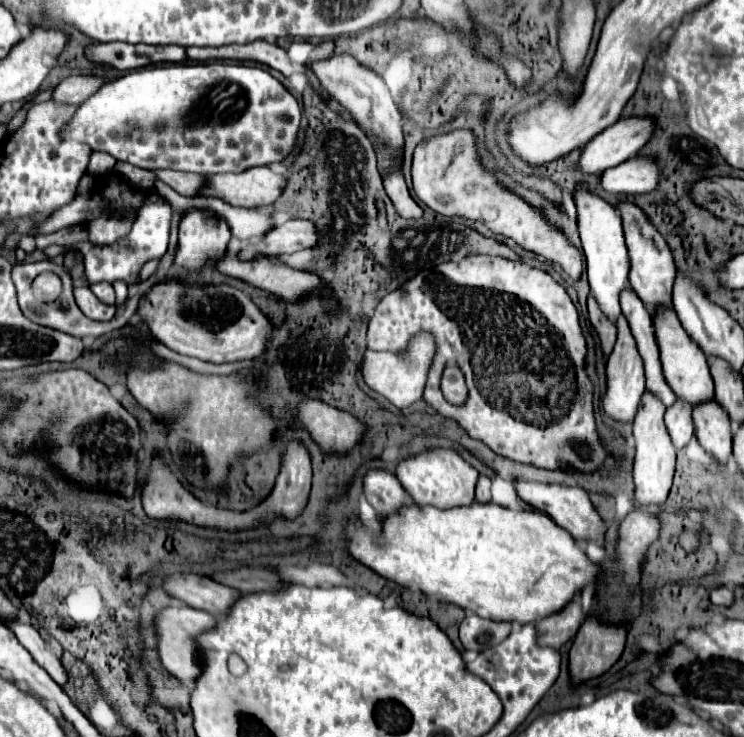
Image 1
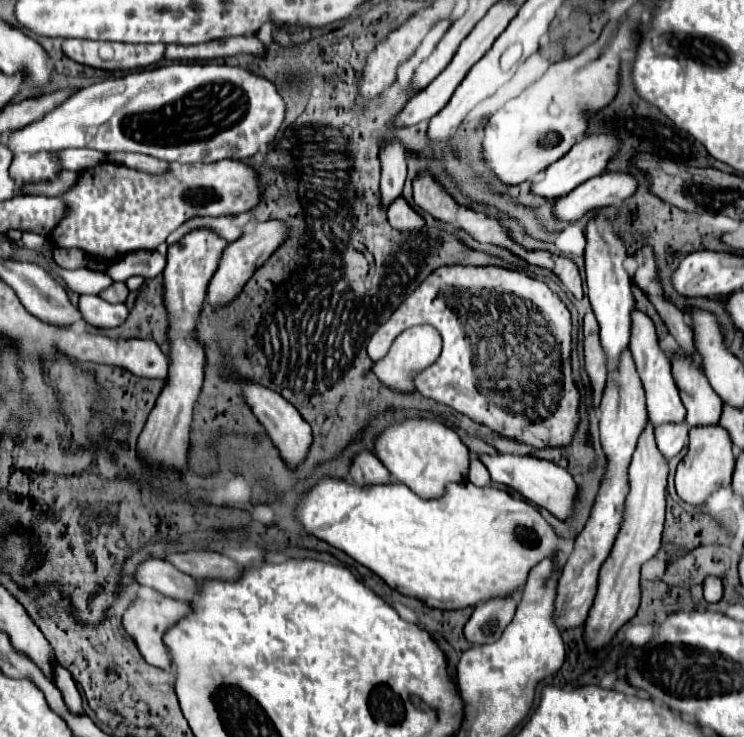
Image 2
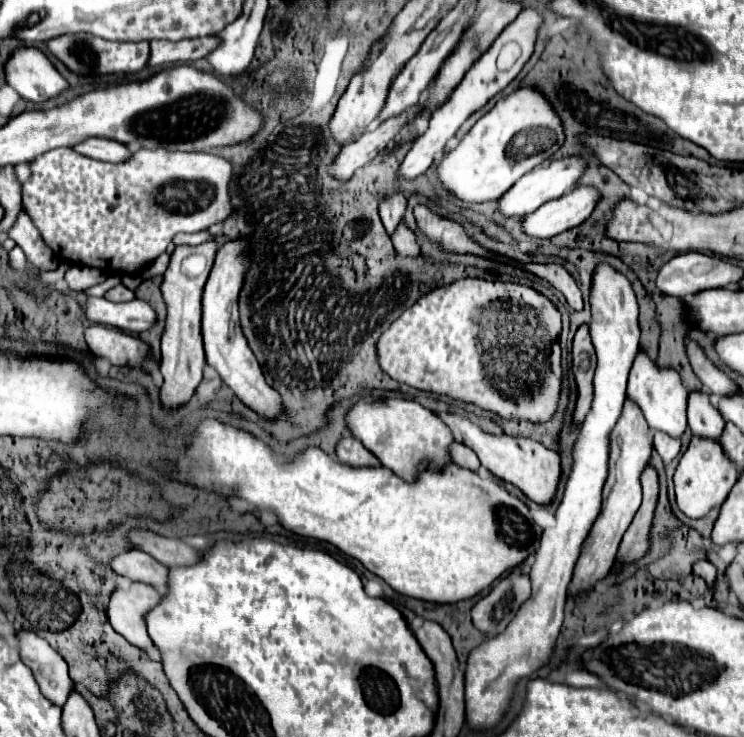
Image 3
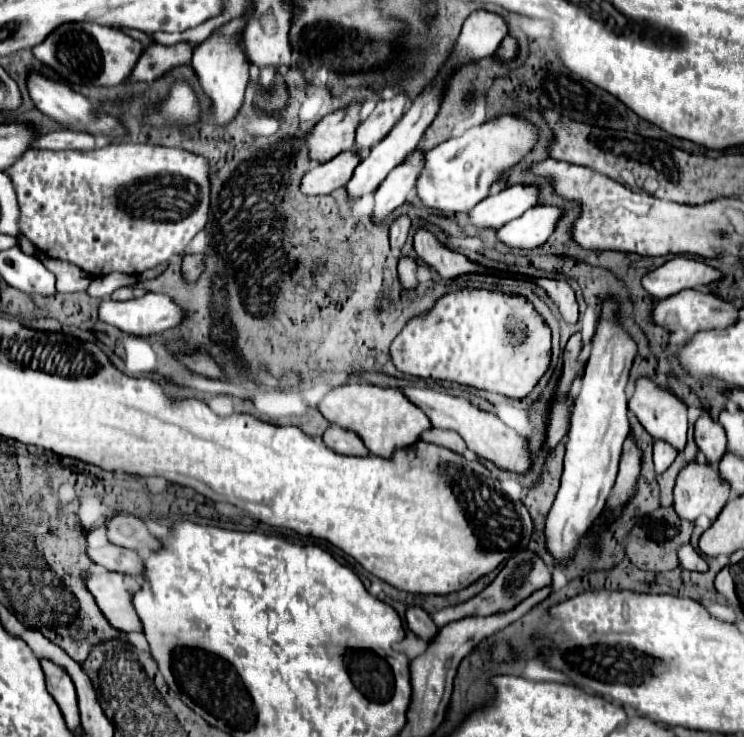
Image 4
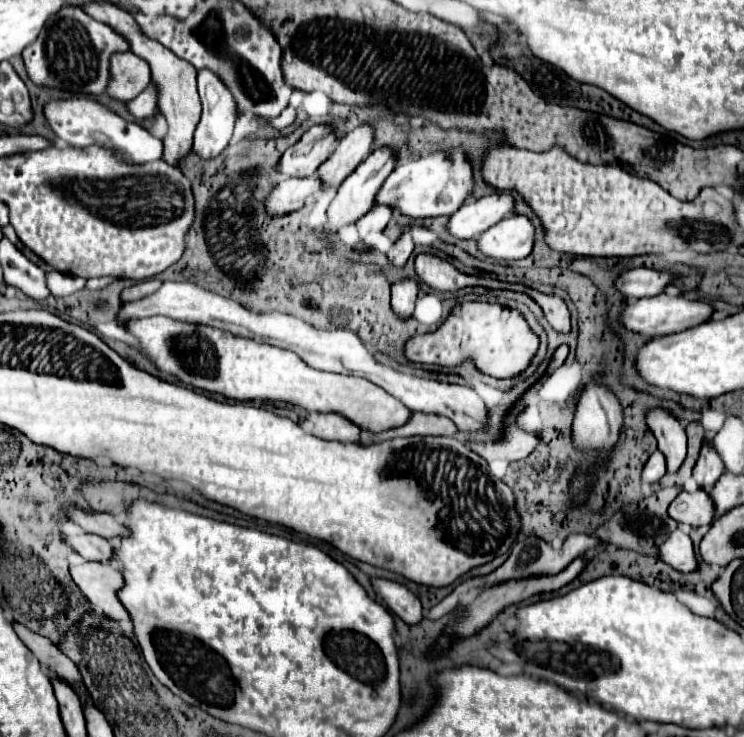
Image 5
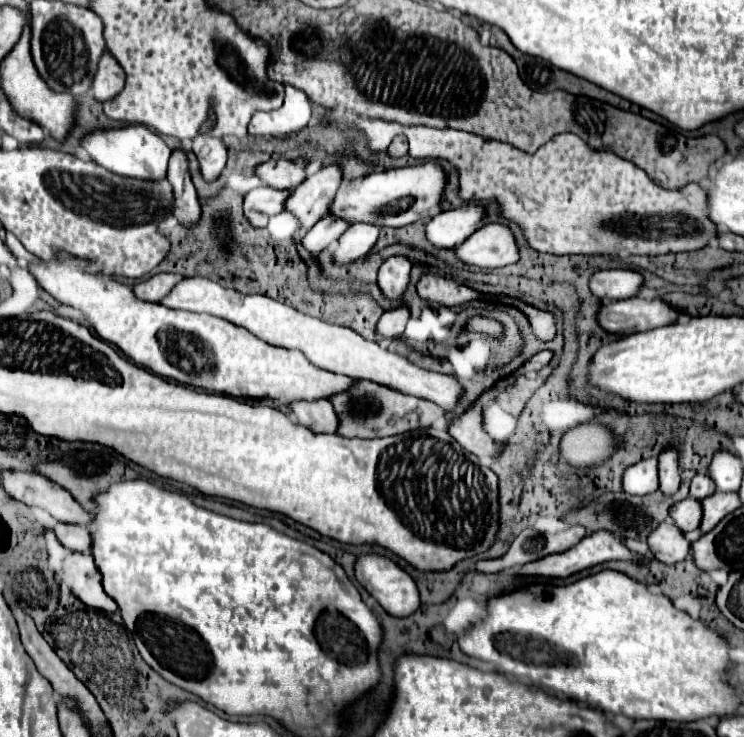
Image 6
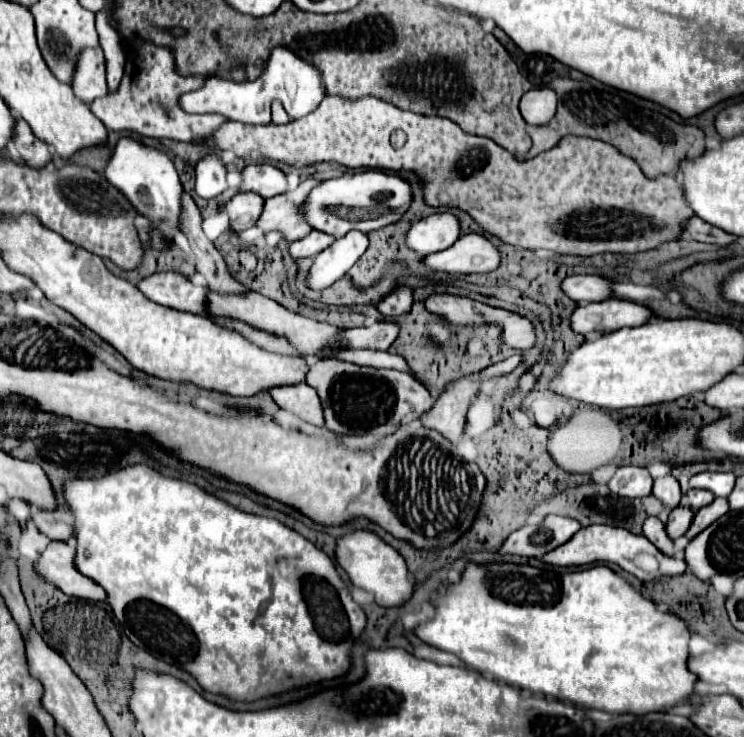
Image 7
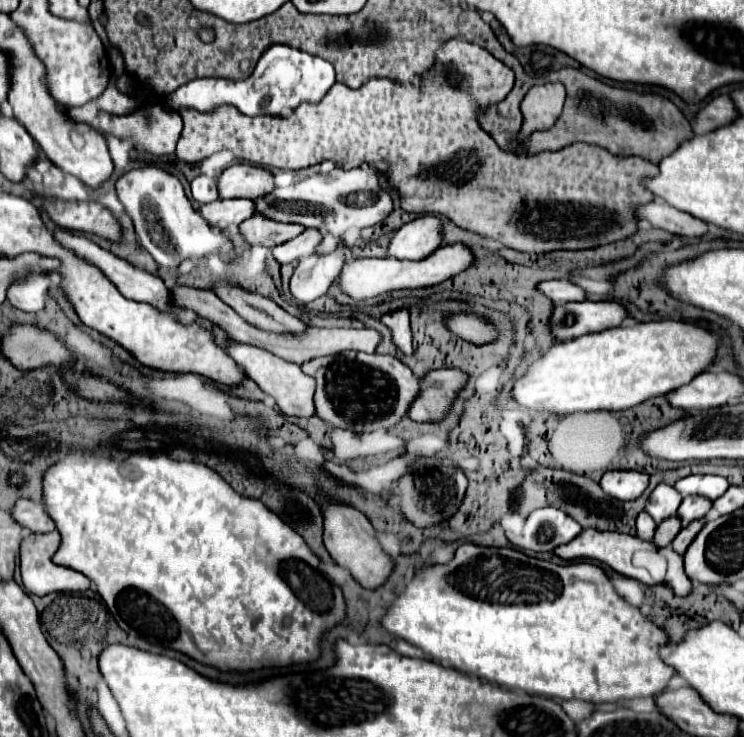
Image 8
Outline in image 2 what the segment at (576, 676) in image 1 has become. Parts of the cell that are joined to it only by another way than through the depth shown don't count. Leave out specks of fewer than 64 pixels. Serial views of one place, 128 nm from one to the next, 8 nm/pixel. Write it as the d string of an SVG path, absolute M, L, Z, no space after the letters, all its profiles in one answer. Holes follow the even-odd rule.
M648 420L644 432L640 434L638 446L632 454L632 462L628 468L630 478L630 494L626 498L622 524L616 536L616 542L606 558L606 564L600 568L598 576L598 592L590 614L584 624L584 642L588 650L596 652L608 646L614 634L634 618L640 606L640 568L644 562L654 558L660 550L662 526L664 526L664 510L666 510L666 484L668 484L668 460L656 446L654 440L654 424Z

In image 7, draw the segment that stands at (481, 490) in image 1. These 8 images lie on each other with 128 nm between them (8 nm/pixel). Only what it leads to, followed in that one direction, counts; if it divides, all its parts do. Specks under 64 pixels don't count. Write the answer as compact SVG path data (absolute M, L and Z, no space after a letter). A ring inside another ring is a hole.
M320 360L312 366L306 382L322 400L326 428L344 436L386 436L396 432L400 424L418 420L434 406L430 392L412 376L398 370L378 370L338 360Z

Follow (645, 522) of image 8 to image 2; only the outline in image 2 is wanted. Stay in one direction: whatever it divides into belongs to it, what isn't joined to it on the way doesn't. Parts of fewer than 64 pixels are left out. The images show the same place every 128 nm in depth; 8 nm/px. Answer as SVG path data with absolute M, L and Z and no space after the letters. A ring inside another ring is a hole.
M708 578L704 582L704 598L706 598L706 602L720 602L720 598L722 598L722 580Z

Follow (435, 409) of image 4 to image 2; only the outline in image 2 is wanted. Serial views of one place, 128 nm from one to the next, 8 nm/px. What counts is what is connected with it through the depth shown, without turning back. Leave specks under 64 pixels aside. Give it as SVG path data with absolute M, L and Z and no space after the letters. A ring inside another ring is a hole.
M494 454L494 456L480 456L484 466L488 468L494 482L504 484L508 488L514 488L520 492L528 502L546 508L550 514L554 514L558 520L566 520L574 514L574 502L578 494L578 486L572 480L572 476L556 466L550 460L540 460L532 456L512 456L512 454Z

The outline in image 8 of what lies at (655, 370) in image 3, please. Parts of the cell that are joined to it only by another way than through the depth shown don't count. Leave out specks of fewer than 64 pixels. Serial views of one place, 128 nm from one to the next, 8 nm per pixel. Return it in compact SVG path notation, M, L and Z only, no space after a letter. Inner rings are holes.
M658 484L646 502L646 512L650 516L654 516L654 520L660 524L662 520L666 520L678 512L680 502L682 502L682 496L674 486Z

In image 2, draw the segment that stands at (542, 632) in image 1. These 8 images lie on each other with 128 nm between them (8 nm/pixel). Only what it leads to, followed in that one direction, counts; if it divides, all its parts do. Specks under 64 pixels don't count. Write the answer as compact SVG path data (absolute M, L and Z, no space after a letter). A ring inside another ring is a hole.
M630 350L620 354L618 368L614 370L614 374L608 374L606 388L604 388L602 402L600 402L600 412L602 412L600 440L602 440L602 448L608 456L608 472L602 480L596 504L592 508L592 516L590 516L586 528L576 538L574 552L568 556L568 560L562 568L562 576L558 580L558 588L556 588L558 592L556 592L556 600L554 600L554 622L562 630L578 628L586 622L588 610L596 596L600 566L606 560L606 556L610 554L610 548L620 530L620 522L622 522L622 514L624 514L624 500L626 500L624 490L628 486L628 464L634 454L634 446L638 444L638 436L642 434L642 430L648 422L644 388L636 374L636 366L634 366Z

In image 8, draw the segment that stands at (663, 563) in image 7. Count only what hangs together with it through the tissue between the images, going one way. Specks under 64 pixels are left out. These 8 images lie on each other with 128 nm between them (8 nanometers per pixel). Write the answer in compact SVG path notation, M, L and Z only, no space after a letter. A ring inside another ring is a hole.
M670 546L660 548L660 552L666 556L668 560L668 574L666 574L666 584L678 594L678 596L686 596L690 592L690 580L684 572L684 564L682 564L682 556L676 554Z

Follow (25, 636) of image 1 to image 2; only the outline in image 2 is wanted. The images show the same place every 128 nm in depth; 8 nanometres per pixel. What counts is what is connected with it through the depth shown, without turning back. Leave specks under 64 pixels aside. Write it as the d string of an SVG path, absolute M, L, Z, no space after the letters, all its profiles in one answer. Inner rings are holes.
M52 664L52 670L54 670L54 672L52 672L52 674L54 674L54 684L56 684L58 690L62 692L62 696L64 696L64 700L66 700L70 712L82 714L82 696L80 696L78 688L76 688L76 682L74 682L72 674L66 672L64 666L60 666L60 664Z

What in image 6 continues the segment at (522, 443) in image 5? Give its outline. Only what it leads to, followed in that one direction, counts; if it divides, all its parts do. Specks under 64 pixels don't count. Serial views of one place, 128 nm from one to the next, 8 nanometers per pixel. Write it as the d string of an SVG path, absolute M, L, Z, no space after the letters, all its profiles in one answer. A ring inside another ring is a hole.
M483 395L476 400L476 404L466 414L462 414L460 418L456 418L450 424L448 432L468 452L472 452L476 456L492 456L492 458L496 458L502 452L502 446L496 444L494 438L488 436L483 429L482 397Z

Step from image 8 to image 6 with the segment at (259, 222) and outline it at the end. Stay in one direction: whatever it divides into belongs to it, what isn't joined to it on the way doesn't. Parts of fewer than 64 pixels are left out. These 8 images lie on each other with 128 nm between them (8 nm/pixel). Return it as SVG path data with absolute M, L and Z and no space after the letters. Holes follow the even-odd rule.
M338 164L324 166L316 174L308 176L300 186L296 186L292 196L286 200L286 210L296 214L302 230L310 230L318 218L330 210L340 184L342 168Z

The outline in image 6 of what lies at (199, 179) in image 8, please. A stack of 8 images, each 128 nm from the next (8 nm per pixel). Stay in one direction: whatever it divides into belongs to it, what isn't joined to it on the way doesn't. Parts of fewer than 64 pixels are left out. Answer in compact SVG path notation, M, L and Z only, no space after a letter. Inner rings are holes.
M214 110L208 112L208 120L202 124L198 136L192 140L192 152L200 162L200 170L208 182L216 180L226 166L226 144L222 138L210 136L216 124Z

